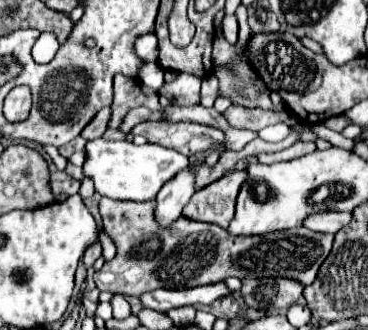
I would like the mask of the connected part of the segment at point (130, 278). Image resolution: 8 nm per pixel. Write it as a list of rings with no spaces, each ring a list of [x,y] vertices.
[[[108,197],[100,199],[102,227],[114,239],[118,249],[116,257],[94,273],[94,281],[100,291],[140,297],[142,293],[158,287],[188,289],[220,283],[228,277],[284,277],[302,285],[312,285],[334,243],[334,235],[316,233],[306,227],[258,237],[230,237],[230,233],[218,225],[198,223],[186,217],[180,217],[170,229],[162,229],[154,221],[152,211],[154,201],[136,203],[114,201]]]

